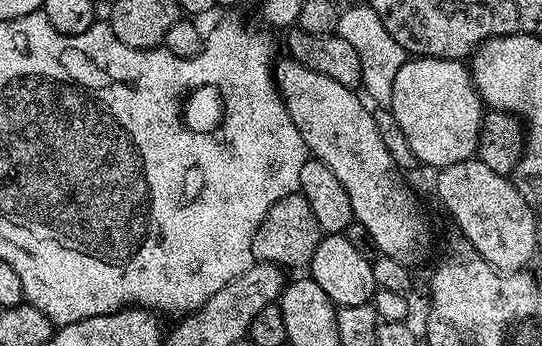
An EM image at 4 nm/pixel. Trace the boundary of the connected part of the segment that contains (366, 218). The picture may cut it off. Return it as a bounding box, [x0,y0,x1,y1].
[273,59,431,263]

